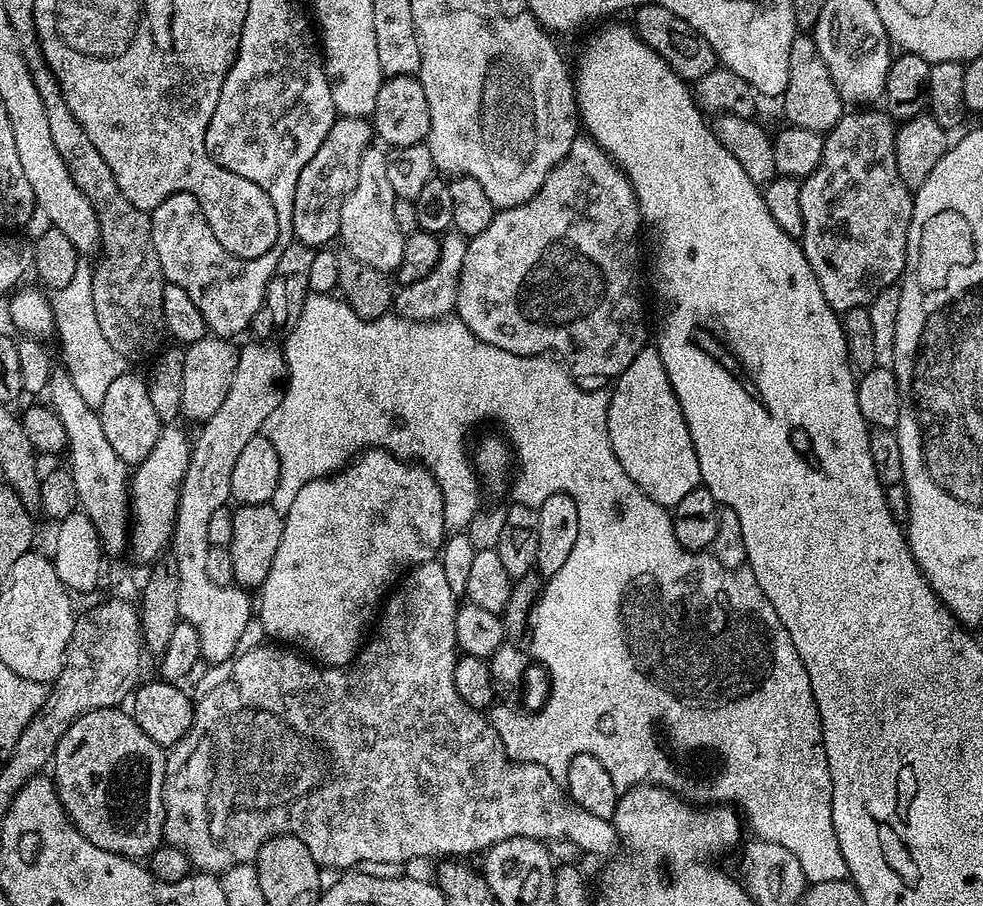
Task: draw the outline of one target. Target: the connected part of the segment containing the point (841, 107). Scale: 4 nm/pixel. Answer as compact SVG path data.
M798 34L790 46L790 82L786 86L782 97L784 103L784 116L793 128L805 128L821 134L827 134L840 120L846 111L845 101L841 100L834 82L830 78L830 70L826 70L826 62L822 54L818 54L815 39L808 34Z

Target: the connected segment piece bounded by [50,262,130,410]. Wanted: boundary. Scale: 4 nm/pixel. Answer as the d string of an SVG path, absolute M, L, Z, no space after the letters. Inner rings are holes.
M82 262L78 270L74 270L74 278L70 278L70 286L62 286L51 293L52 313L56 319L55 339L60 339L60 356L63 367L68 369L74 386L78 386L78 394L86 401L86 406L99 409L102 398L106 398L106 390L110 382L123 372L129 371L130 362L106 342L102 330L98 326L98 314L94 314L94 286L91 263Z

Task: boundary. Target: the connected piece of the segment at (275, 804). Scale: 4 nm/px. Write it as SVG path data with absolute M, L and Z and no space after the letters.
M434 559L419 564L399 581L398 587L383 605L384 617L380 620L380 633L363 645L362 651L350 664L321 666L305 658L299 651L277 646L272 642L264 642L268 644L261 648L245 647L231 661L232 673L221 684L214 685L201 700L195 701L192 725L188 733L167 749L164 758L164 840L171 847L188 855L189 865L193 869L213 874L223 874L239 864L253 863L258 850L271 836L297 836L302 842L306 842L306 850L310 850L317 864L341 870L372 866L368 864L404 866L409 860L419 856L468 858L464 856L471 852L483 853L498 842L515 836L541 842L568 840L581 853L589 852L592 856L604 856L603 858L615 857L618 852L615 823L589 814L587 810L573 804L561 781L555 780L542 766L509 760L498 734L488 722L487 715L466 706L466 702L462 702L458 695L458 690L454 690L454 666L458 659L454 634L457 607L458 596L451 592L439 559Z

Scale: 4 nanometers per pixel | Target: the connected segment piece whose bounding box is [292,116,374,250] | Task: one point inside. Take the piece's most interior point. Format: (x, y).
(329, 178)

